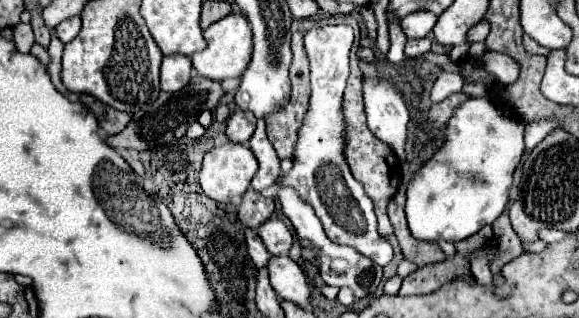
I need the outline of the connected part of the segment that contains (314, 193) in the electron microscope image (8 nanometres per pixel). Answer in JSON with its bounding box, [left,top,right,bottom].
[282,24,392,266]

